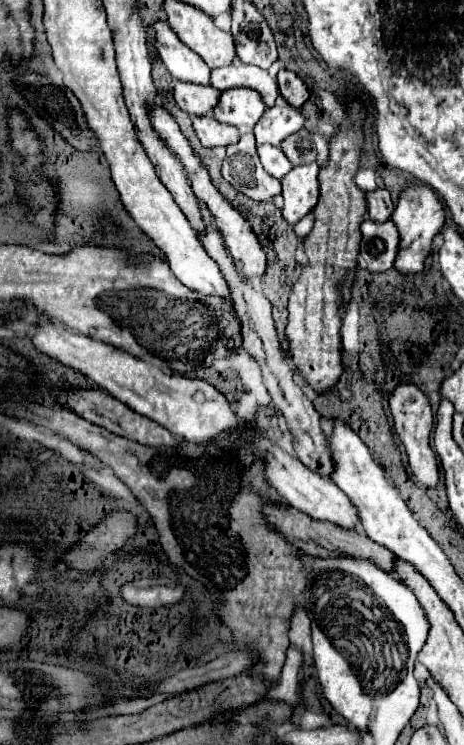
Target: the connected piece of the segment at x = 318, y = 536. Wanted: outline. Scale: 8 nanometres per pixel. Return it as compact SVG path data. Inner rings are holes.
M286 503L282 505L268 505L264 509L266 513L266 521L274 527L278 527L278 531L282 535L286 535L286 539L300 551L308 553L308 555L318 555L318 557L342 557L342 555L350 555L350 557L360 557L360 559L368 559L372 563L376 563L380 569L384 569L386 573L394 573L394 565L396 565L396 555L370 541L366 535L360 535L352 529L342 529L338 525L330 525L326 521L314 521L310 517L304 517L304 513L298 513L296 509L288 507Z

